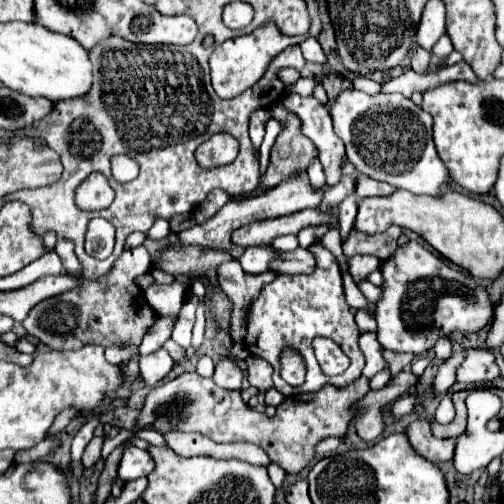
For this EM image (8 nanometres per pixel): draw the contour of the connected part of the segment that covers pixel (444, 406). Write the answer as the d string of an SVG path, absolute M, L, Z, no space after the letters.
M445 395L437 407L437 413L435 413L435 419L439 423L451 423L455 417L455 407L453 407L453 401L449 395Z

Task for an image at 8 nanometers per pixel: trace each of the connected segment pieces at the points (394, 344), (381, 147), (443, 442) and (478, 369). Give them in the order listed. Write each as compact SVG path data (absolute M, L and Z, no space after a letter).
M409 241L381 267L385 277L383 299L377 303L377 337L379 343L395 353L421 355L429 351L441 335L453 331L479 331L493 315L487 291L465 271L449 267L445 259L425 249L417 241Z
M349 89L343 91L339 99L329 101L329 105L335 133L345 143L347 157L359 173L415 195L441 195L443 185L453 189L451 173L435 151L433 119L411 99L399 93L381 93L373 97Z
M415 419L409 425L409 441L419 455L435 465L453 459L455 439L437 439L431 433L431 423L427 419Z
M471 349L469 359L457 371L459 383L487 383L501 377L501 369L495 361L493 351L475 351Z

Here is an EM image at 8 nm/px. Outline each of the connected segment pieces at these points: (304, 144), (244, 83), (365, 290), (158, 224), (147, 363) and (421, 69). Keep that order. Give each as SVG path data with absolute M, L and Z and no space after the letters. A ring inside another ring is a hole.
M275 103L271 107L271 113L275 119L283 121L285 129L283 133L277 137L273 149L271 149L271 161L269 161L269 169L265 173L265 177L261 178L261 187L250 193L243 193L242 197L249 199L261 195L267 189L275 187L277 183L293 177L297 171L301 171L303 167L309 167L311 159L317 157L317 149L313 147L313 141L307 139L301 133L301 123L297 119L297 115L289 113L285 107L281 107L281 103Z
M269 23L269 25L263 25L249 35L241 35L241 37L235 37L235 39L229 39L229 41L217 45L211 59L209 59L211 83L213 83L215 93L221 99L233 99L233 97L241 95L243 91L247 91L251 85L255 85L261 79L269 61L275 55L279 55L283 49L287 49L291 45L299 45L301 41L303 41L303 37L287 37L281 31L277 31L273 27L273 23ZM229 85L233 85L233 87L229 87Z
M361 281L361 283L359 283L359 289L361 289L361 293L363 293L371 303L377 303L377 299L381 299L381 289L375 287L375 285L369 283L369 281Z
M157 219L151 229L147 232L147 236L153 240L160 240L167 237L171 233L168 221Z
M157 351L153 355L147 355L147 357L141 357L141 375L143 375L143 381L147 385L155 385L157 381L165 379L167 373L173 369L175 361L171 359L171 355L167 351Z
M418 48L411 57L411 69L417 73L427 73L431 65L431 53L425 49Z

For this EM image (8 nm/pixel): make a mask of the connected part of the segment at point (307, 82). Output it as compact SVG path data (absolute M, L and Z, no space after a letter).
M301 77L301 79L297 81L297 85L287 87L287 91L295 91L295 93L299 93L299 95L311 95L313 89L315 89L315 85L317 85L315 79L305 79L305 77Z

